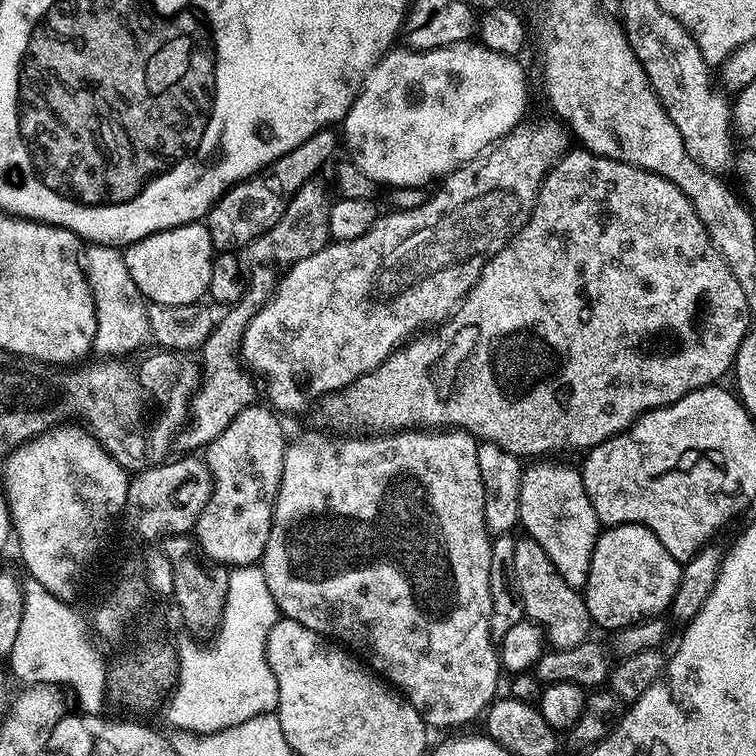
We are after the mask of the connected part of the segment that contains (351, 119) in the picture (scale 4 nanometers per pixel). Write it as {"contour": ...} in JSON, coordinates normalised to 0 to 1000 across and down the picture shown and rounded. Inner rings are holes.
{"contour":[[[634,56],[597,58],[567,69],[524,67],[509,69],[487,94],[480,118],[452,160],[452,185],[460,189],[464,216],[489,230],[499,243],[540,249],[544,243],[581,239],[602,222],[624,216],[694,157],[698,111],[692,98],[683,95],[688,90],[687,78],[673,78]]]}

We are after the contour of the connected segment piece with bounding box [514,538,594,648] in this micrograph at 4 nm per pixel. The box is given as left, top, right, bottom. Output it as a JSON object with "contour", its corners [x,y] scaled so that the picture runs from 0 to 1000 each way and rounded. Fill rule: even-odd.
{"contour":[[[684,713],[680,728],[680,759],[685,786],[690,786],[694,816],[720,832],[724,851],[730,857],[765,854],[779,845],[778,835],[784,835],[786,827],[775,807],[771,787],[754,776],[743,765],[743,759],[738,759],[733,743],[728,743],[728,733],[722,733],[722,728],[717,728],[717,722],[712,722],[709,714]]]}

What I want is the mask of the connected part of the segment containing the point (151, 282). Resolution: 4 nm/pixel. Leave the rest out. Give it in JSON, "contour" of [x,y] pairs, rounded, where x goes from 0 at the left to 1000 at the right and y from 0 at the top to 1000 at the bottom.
{"contour":[[[274,295],[238,296],[218,307],[205,307],[180,323],[168,324],[163,335],[167,357],[172,357],[172,368],[177,368],[177,378],[183,378],[192,398],[238,406],[261,401],[275,385],[283,329]]]}

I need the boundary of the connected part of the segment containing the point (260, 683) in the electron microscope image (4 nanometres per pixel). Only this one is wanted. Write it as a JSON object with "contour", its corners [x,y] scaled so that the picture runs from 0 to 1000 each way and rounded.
{"contour":[[[348,750],[307,751],[302,758],[296,816],[279,848],[282,852],[276,857],[269,857],[265,849],[237,853],[233,907],[220,931],[224,959],[261,970],[288,968],[327,955],[339,946],[364,943],[368,934],[368,902],[354,880],[352,849],[366,819],[368,806],[357,786],[357,775],[352,775]]]}

